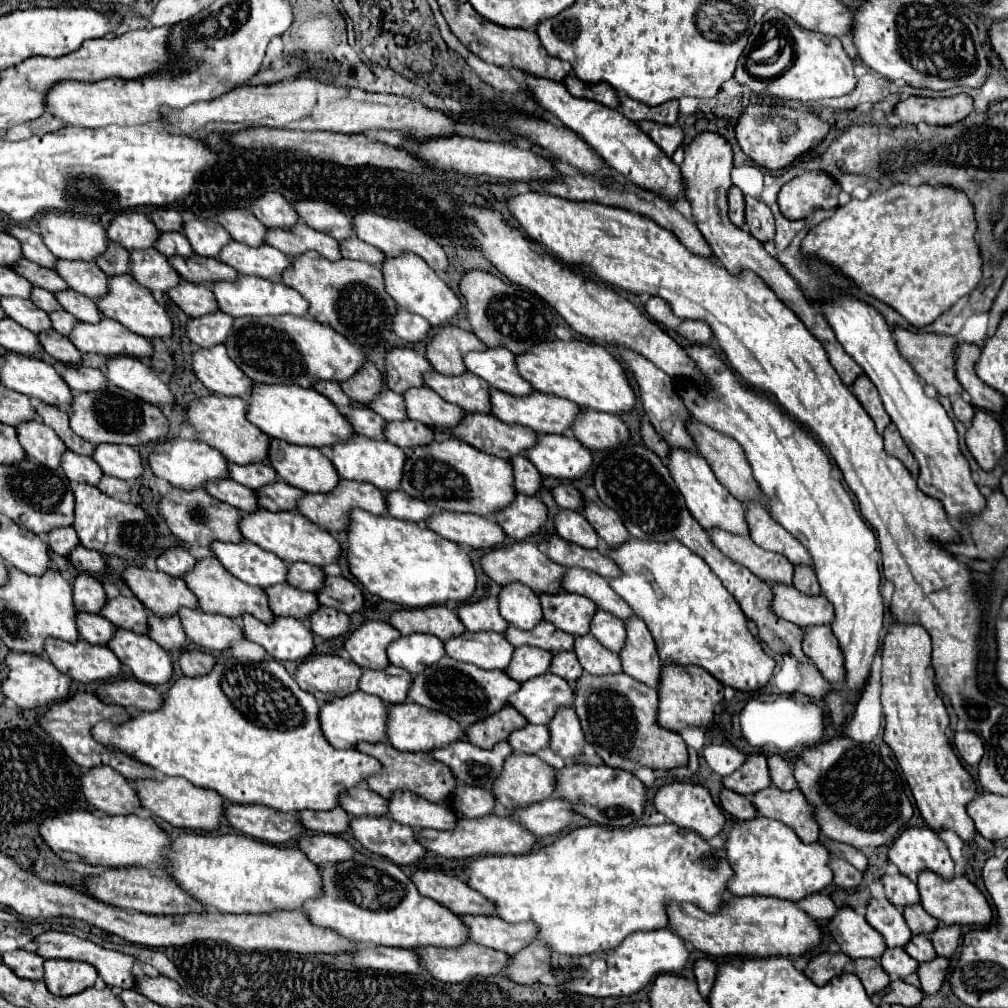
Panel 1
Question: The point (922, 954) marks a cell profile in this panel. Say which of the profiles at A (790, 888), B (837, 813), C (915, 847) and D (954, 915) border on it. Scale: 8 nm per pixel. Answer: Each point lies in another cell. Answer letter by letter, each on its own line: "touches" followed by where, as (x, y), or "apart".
A: apart
B: apart
C: apart
D: apart

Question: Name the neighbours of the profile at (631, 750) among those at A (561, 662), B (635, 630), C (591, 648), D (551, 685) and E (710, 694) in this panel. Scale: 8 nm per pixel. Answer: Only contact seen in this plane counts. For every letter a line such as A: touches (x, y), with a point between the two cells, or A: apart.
A: touches (577, 678)
B: touches (639, 680)
C: touches (601, 674)
D: touches (573, 696)
E: touches (656, 715)

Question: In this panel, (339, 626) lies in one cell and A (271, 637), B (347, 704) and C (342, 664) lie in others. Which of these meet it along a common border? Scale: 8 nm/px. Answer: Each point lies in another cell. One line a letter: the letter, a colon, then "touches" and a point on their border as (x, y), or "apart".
A: touches (310, 630)
B: apart
C: apart

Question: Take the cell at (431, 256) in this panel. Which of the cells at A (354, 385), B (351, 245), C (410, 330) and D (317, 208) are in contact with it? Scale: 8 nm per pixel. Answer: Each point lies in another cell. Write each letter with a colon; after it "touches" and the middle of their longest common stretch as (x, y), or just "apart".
A: apart
B: touches (370, 244)
C: apart
D: touches (353, 225)

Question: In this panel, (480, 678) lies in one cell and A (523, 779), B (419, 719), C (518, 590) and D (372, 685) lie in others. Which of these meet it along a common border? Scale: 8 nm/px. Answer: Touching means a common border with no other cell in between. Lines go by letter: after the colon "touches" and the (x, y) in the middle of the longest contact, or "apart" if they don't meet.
A: apart
B: touches (439, 711)
C: apart
D: touches (409, 687)

